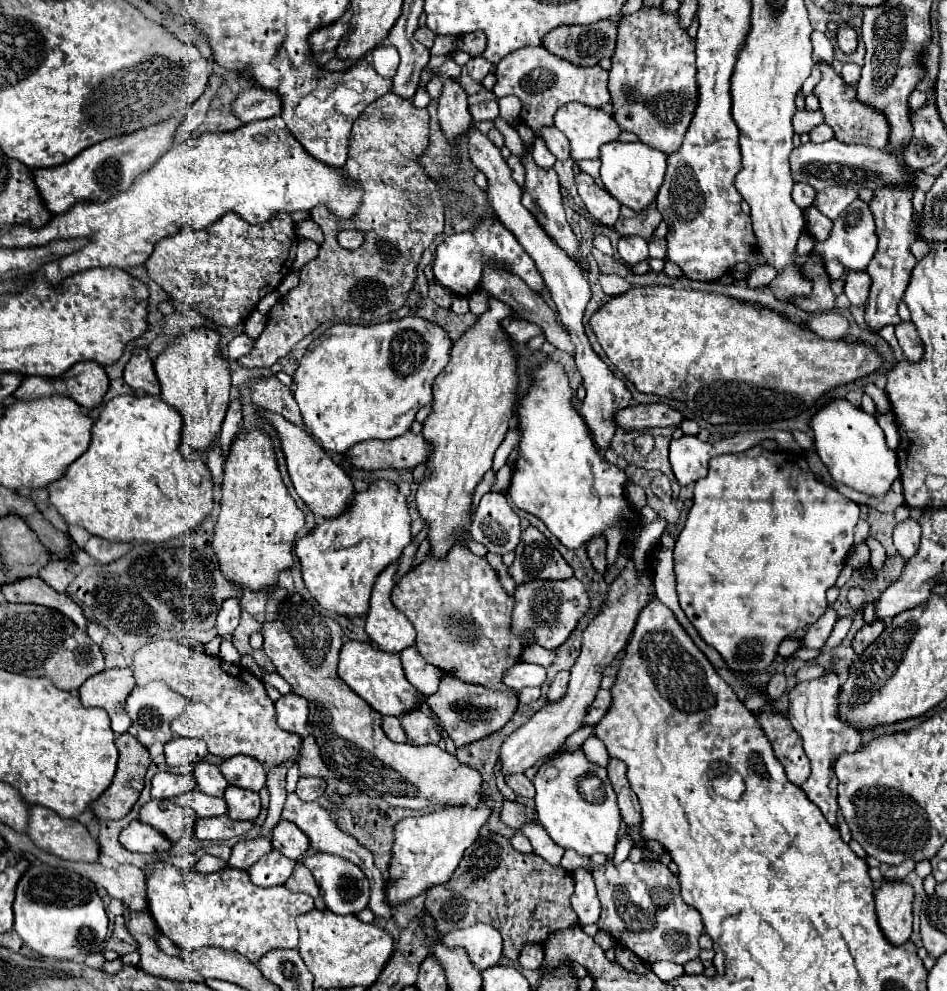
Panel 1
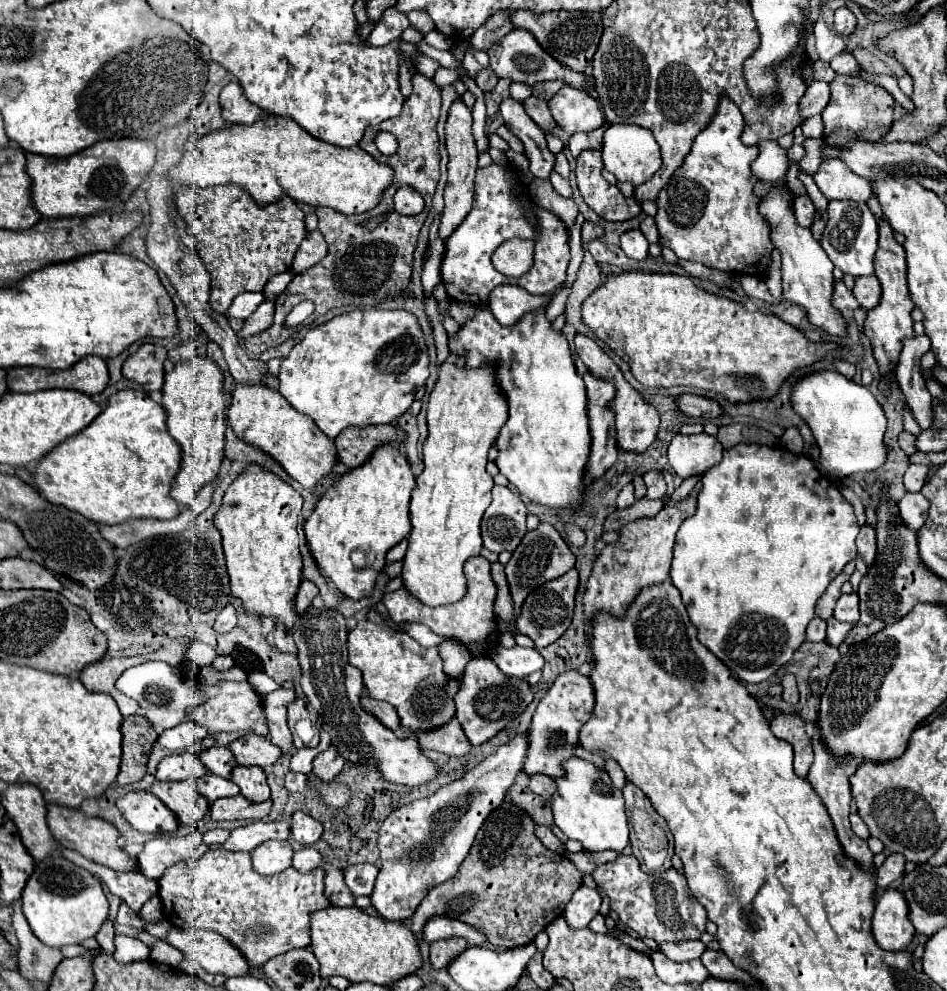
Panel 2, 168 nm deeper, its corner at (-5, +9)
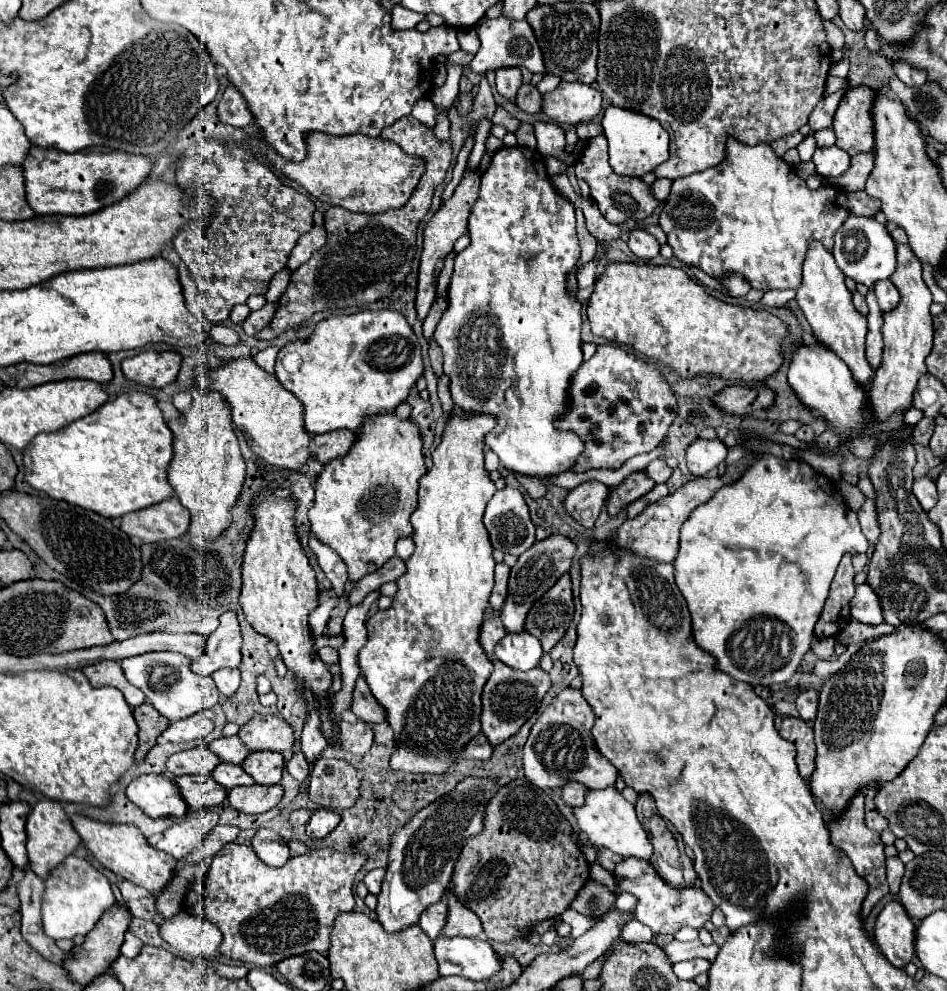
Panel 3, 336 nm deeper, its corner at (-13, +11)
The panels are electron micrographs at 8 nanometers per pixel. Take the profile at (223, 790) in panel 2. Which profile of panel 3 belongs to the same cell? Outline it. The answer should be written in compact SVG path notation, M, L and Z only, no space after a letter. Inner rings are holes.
M220 763L212 771L212 777L224 789L232 789L232 787L238 787L238 785L252 785L254 783L254 779L250 775L246 775L240 765L232 765L232 763Z

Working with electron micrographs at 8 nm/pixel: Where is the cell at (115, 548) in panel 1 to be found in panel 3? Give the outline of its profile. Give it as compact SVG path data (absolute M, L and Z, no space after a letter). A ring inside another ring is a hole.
M166 499L158 505L124 515L120 519L120 529L134 543L166 541L188 533L190 515L178 499Z

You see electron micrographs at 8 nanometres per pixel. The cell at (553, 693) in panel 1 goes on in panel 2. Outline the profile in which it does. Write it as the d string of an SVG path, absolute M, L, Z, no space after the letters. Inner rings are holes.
M566 671L562 673L544 699L538 703L538 709L532 717L530 729L528 729L528 753L524 759L522 771L532 777L536 773L550 775L550 777L564 777L564 763L574 757L574 747L578 747L578 731L580 727L592 717L594 709L594 689L590 685L590 679L580 675L578 671Z

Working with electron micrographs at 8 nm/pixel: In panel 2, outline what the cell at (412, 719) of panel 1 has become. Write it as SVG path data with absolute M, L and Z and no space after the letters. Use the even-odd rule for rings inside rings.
M454 719L450 721L446 727L442 729L436 729L434 733L422 733L418 737L418 743L424 747L424 749L432 749L432 751L440 751L440 753L446 753L446 755L452 755L452 757L462 757L470 751L470 741L468 737L464 735L460 723Z

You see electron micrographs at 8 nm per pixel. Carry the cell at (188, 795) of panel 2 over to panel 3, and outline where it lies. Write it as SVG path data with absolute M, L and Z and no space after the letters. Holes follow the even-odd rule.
M182 775L182 777L174 777L174 783L182 799L194 811L212 809L220 805L228 795L228 791L220 787L210 775Z

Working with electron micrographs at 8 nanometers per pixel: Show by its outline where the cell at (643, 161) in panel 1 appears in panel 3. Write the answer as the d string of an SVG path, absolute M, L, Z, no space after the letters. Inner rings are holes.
M610 105L604 113L602 129L608 139L610 165L618 175L640 177L644 173L650 173L654 167L668 159L668 133L652 117Z

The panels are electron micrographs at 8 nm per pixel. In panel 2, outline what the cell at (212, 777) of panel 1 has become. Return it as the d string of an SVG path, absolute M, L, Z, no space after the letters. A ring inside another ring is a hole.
M210 747L210 749L204 749L202 755L200 755L202 763L206 765L206 769L214 775L220 775L220 777L230 777L236 761L234 761L234 755L228 747Z

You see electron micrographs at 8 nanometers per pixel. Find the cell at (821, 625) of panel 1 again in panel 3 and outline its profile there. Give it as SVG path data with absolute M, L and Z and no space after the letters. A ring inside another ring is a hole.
M866 583L856 587L856 595L852 597L850 603L850 617L870 625L882 623L882 609L880 609L878 595Z

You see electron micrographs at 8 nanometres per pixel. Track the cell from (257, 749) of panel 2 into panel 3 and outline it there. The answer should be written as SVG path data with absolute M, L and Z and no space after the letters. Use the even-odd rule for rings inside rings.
M254 715L240 731L238 737L248 747L250 753L254 751L278 751L282 755L292 755L294 735L290 725L282 717L264 717Z

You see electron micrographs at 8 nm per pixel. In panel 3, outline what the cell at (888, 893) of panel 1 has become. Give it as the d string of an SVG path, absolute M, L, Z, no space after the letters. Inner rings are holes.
M890 901L876 917L874 939L880 951L894 967L904 967L914 955L914 929L916 923L906 915L900 901Z

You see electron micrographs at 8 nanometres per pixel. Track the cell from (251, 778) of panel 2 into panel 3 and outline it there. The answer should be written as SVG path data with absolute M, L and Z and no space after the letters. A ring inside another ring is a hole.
M256 751L244 759L242 769L250 773L258 785L278 785L284 769L284 757L276 751Z

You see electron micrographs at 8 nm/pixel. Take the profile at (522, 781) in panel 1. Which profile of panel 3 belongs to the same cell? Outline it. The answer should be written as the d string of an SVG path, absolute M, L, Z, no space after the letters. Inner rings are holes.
M566 783L566 787L562 787L562 801L570 807L582 805L584 795L586 795L586 787L580 783Z

